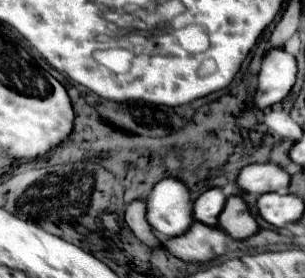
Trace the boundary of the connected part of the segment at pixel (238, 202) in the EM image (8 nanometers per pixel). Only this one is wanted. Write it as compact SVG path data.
M229 197L221 215L219 215L219 229L223 229L231 239L243 241L257 233L257 221L247 213L247 205L241 197Z

